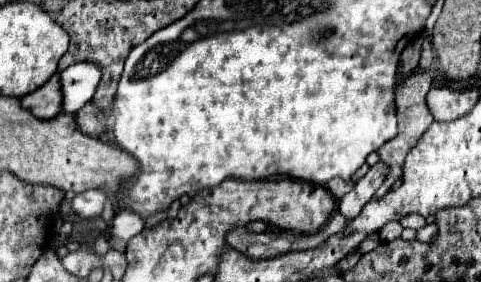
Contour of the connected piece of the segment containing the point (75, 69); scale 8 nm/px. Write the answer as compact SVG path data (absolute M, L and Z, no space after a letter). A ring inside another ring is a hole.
M77 62L59 72L63 92L63 112L75 114L95 94L99 84L99 68L93 62Z

